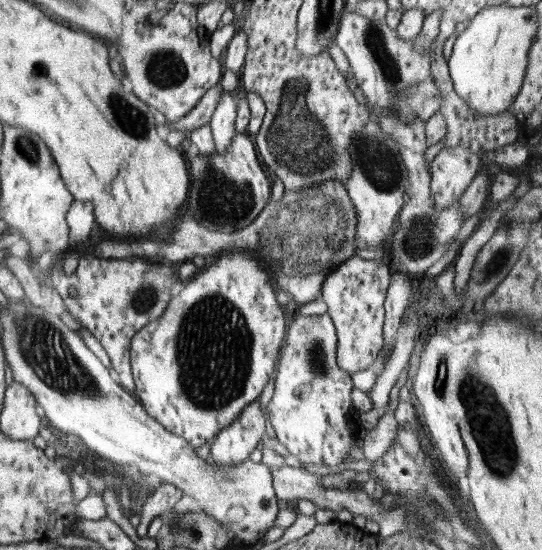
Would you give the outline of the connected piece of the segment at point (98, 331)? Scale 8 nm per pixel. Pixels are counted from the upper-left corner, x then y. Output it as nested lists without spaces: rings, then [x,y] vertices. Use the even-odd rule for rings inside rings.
[[[86,255],[80,258],[74,273],[66,274],[58,258],[51,267],[51,285],[58,290],[70,316],[90,331],[104,347],[110,357],[113,374],[119,384],[134,390],[135,383],[131,372],[131,341],[140,329],[157,320],[172,299],[172,285],[179,274],[170,272],[166,265],[150,265],[145,258],[136,260],[105,259]],[[70,288],[76,290],[76,296],[70,295]]]

